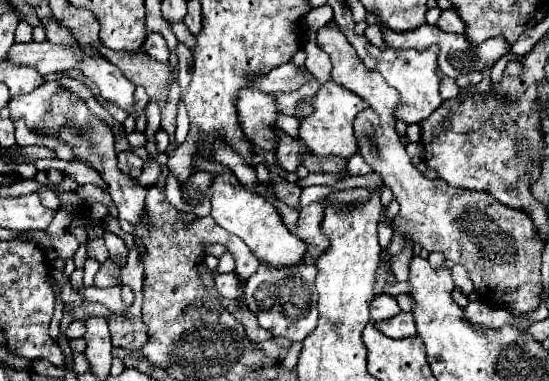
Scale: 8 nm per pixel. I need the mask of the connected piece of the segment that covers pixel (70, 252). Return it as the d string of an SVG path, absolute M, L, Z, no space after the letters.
M61 209L55 214L50 226L45 230L52 236L52 247L57 256L62 260L73 258L79 247L77 239L66 231L66 225L70 225L73 215Z

